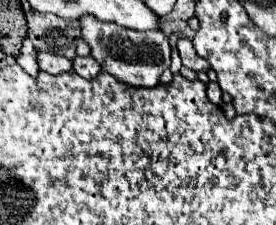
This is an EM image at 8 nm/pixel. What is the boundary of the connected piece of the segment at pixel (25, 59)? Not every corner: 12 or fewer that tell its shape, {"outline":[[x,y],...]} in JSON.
{"outline":[[36,53],[20,55],[16,61],[28,75],[36,77]]}

